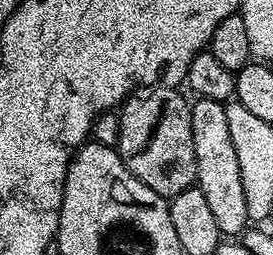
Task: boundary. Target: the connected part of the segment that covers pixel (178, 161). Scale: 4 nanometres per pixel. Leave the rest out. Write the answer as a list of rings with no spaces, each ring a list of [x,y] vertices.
[[[155,87],[134,93],[120,107],[120,141],[116,148],[124,165],[148,189],[152,189],[163,199],[169,201],[176,193],[195,186],[198,181],[196,173],[196,145],[192,141],[192,117],[190,103],[181,95],[181,90],[173,87]]]

